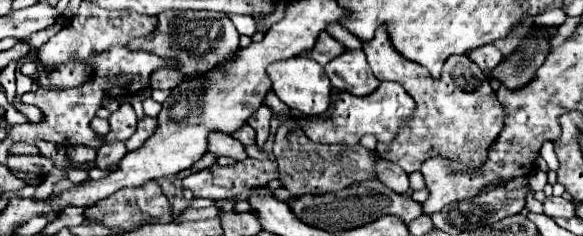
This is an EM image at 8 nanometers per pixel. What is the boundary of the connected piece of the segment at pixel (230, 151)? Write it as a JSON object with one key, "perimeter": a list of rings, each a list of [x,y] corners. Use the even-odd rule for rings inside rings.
{"perimeter":[[[211,133],[209,135],[209,151],[217,157],[231,157],[235,161],[243,161],[247,159],[245,147],[241,145],[241,141],[237,141],[235,137],[227,137],[221,133]]]}

